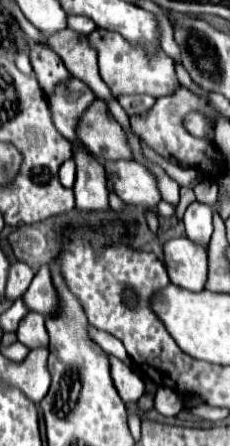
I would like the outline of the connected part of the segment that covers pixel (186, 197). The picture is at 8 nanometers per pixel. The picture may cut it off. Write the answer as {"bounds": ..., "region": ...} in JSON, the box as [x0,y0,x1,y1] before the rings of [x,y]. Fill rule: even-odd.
{"bounds":[175,189,194,221],"region":[[[180,189],[180,203],[176,207],[175,216],[178,221],[182,221],[186,207],[194,201],[194,191],[192,189]]]}

